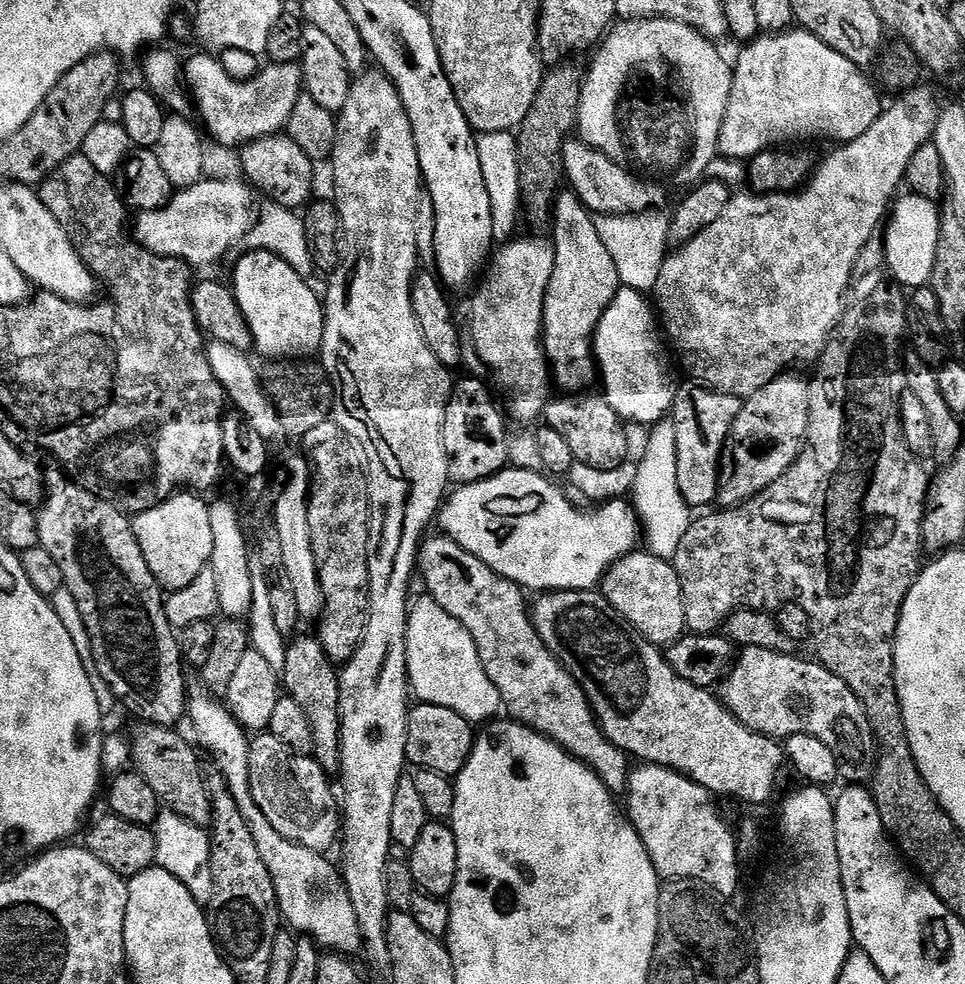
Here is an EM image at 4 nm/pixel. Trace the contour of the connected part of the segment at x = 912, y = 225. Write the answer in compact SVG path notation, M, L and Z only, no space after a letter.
M913 194L902 196L891 205L890 215L886 220L888 232L883 233L884 256L896 283L905 289L915 290L925 287L932 279L934 254L938 254L942 212L936 209L937 205L933 201L924 197Z

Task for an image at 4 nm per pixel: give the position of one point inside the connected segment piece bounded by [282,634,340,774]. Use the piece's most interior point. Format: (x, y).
(309, 674)

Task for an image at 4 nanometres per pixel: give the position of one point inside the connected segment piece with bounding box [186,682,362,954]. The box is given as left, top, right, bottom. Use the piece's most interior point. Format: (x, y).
(310, 892)

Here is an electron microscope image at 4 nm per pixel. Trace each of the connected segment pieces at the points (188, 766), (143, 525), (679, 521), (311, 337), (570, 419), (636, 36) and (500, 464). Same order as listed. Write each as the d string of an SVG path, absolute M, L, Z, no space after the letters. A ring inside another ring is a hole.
M144 724L131 740L131 767L158 794L161 805L169 812L176 812L192 824L207 825L212 818L212 802L209 789L200 781L200 766L196 762L197 749L191 743L180 740L176 730L162 728L158 724Z
M184 490L150 510L135 513L132 520L132 529L138 538L138 546L142 546L146 566L150 566L161 589L168 592L190 586L190 582L194 582L194 578L198 578L198 574L211 565L214 530L210 530L209 505L204 505L200 500L203 499L199 495Z
M670 418L651 427L648 444L638 460L636 482L631 491L632 505L641 522L642 536L647 551L654 557L671 561L675 559L679 543L694 518L678 488L678 438L677 426Z
M248 250L245 253L232 272L230 287L250 326L255 351L268 356L264 358L272 362L304 362L309 357L315 357L324 341L324 305L318 292L316 296L315 290L308 285L309 281L299 276L294 266L290 266L282 258L259 250Z
M580 394L575 398L553 399L544 407L543 423L558 430L566 438L570 450L578 463L596 467L598 470L614 470L630 460L628 454L628 432L625 421L613 410L603 395Z
M663 18L651 19L625 19L623 22L617 23L605 35L602 43L595 49L596 57L592 60L592 65L586 68L584 77L584 85L582 86L582 94L580 95L580 109L578 110L578 125L579 139L590 145L594 150L598 150L602 154L606 154L610 159L617 161L618 164L628 167L635 173L650 177L658 182L664 180L680 180L684 179L688 186L695 185L707 173L710 162L717 159L718 149L720 147L720 131L722 130L722 122L726 114L726 106L730 102L730 94L732 93L732 74L734 71L733 65L724 61L724 56L715 48L717 46L711 39L708 39L704 33L697 32L688 24L683 24L677 20L666 20ZM664 56L666 60L672 60L674 69L664 68L664 64L652 64L649 57ZM676 70L686 70L688 72L688 96L684 96L684 92L680 92L680 80L676 80Z
M459 380L452 385L452 396L446 406L444 441L448 455L448 479L463 486L482 482L509 467L508 440L510 429L504 425L505 415L496 406L492 392L480 380Z

